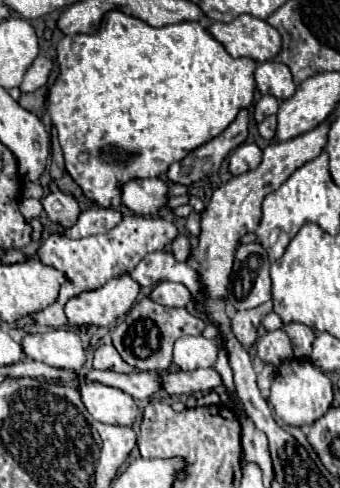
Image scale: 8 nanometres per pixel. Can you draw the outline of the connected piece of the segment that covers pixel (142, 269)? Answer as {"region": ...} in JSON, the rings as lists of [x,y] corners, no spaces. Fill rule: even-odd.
{"region":[[[153,252],[147,254],[131,272],[129,276],[143,288],[143,290],[151,290],[155,284],[163,282],[163,280],[171,280],[171,282],[181,282],[187,286],[187,290],[191,292],[195,298],[203,295],[201,290],[201,282],[197,272],[183,262],[177,262],[173,258],[173,254],[167,252]]]}

